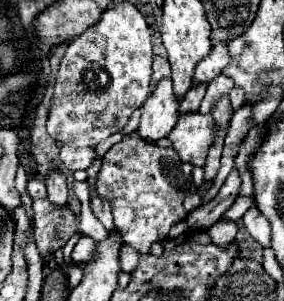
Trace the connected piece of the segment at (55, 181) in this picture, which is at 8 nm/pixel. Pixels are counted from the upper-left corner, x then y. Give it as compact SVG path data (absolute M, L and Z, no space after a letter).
M59 167L53 169L53 171L47 175L45 183L47 183L47 193L49 193L47 199L49 199L51 203L55 203L55 205L65 205L65 203L67 203L67 193L69 193L69 189L67 189L67 183L65 183L65 175L59 171Z

